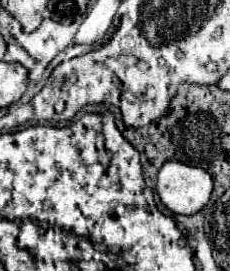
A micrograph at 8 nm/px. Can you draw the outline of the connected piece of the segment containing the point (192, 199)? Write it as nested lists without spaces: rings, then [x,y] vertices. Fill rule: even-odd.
[[[164,162],[158,172],[156,192],[174,214],[196,214],[212,194],[212,178],[206,170],[182,162]]]

